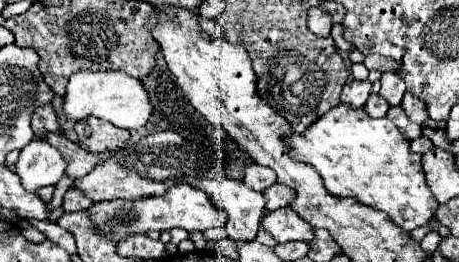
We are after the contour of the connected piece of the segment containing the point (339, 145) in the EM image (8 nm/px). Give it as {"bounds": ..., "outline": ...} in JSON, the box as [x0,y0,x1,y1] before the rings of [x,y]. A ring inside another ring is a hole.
{"bounds":[283,103,439,231],"outline":[[[341,103],[311,123],[307,131],[285,133],[283,143],[295,159],[319,171],[327,191],[337,197],[353,197],[367,207],[387,213],[403,231],[427,225],[439,207],[425,183],[421,155],[409,151],[409,139],[387,117],[371,119],[363,109]]]}

